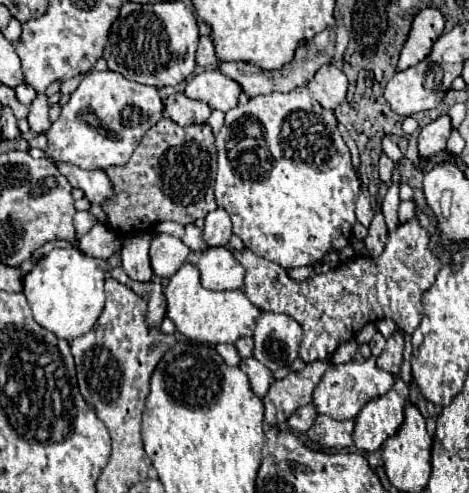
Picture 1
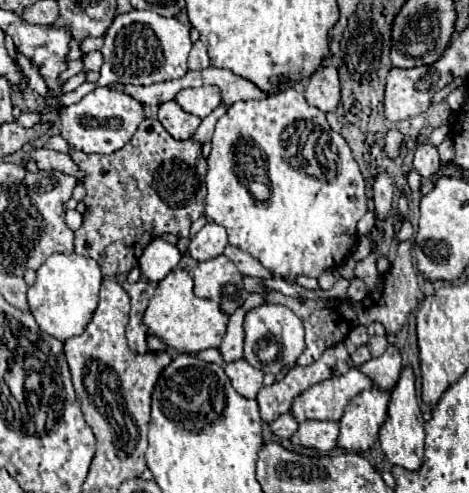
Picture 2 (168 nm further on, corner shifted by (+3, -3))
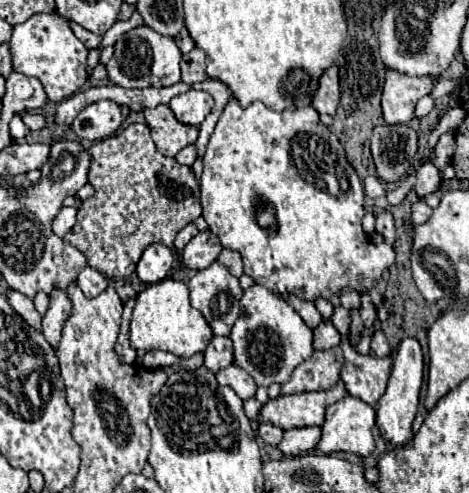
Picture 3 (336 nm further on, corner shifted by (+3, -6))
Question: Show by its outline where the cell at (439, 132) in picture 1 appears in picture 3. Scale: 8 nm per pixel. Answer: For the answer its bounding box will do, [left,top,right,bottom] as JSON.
[416,163,440,197]

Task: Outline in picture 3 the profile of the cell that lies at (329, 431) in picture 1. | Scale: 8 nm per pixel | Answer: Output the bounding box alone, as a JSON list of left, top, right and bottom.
[278,427,322,455]

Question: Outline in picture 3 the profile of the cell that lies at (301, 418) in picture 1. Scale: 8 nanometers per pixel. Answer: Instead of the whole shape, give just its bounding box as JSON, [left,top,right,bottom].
[258,423,284,445]

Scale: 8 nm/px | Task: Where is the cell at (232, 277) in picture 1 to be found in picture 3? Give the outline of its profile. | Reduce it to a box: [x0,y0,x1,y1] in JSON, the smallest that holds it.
[188,261,244,335]

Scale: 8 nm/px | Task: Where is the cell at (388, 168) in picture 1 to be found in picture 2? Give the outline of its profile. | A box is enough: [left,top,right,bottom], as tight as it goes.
[374,172,394,222]

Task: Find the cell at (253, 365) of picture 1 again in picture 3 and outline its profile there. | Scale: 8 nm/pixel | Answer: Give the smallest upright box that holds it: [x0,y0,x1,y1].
[216,363,256,401]

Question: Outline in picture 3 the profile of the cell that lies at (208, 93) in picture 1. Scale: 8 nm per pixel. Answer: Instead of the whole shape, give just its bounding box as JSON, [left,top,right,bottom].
[168,89,214,127]

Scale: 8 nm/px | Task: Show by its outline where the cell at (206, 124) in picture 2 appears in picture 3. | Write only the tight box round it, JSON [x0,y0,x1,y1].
[176,143,198,165]

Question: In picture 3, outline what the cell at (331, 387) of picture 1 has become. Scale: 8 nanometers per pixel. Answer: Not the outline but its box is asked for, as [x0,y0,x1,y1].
[262,383,348,429]

